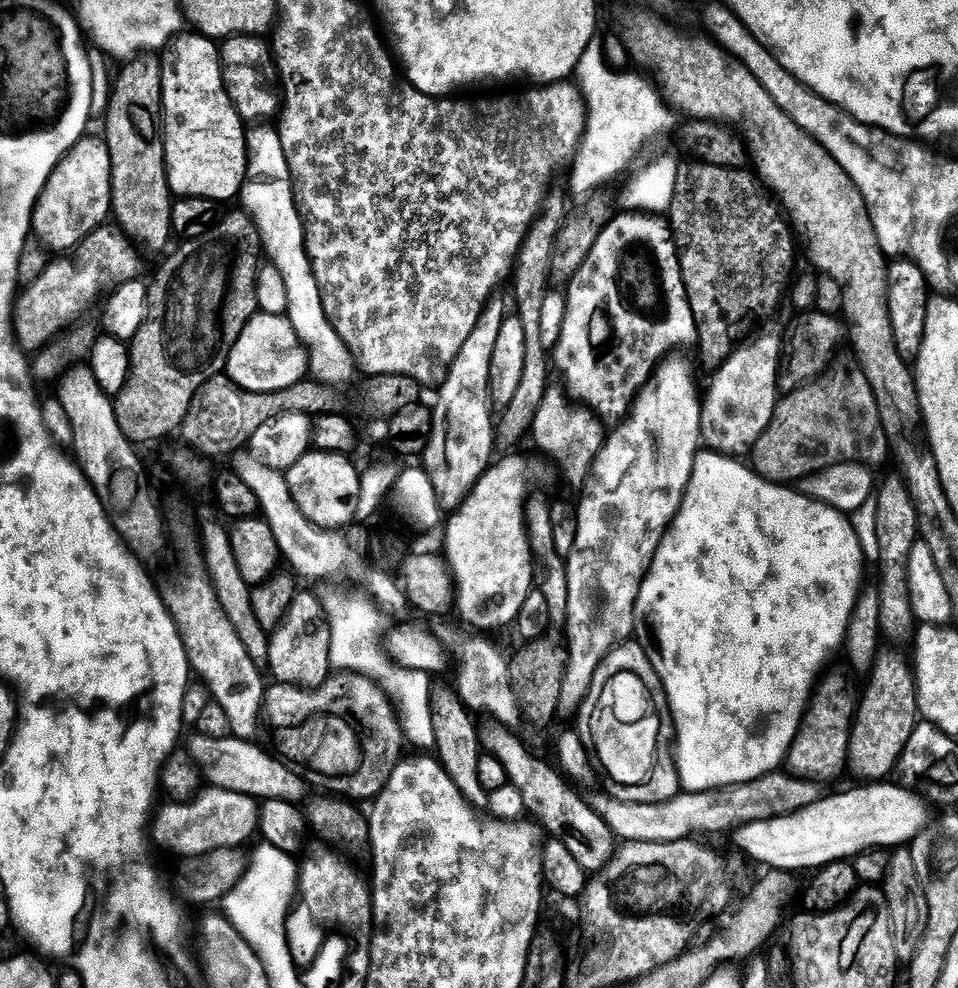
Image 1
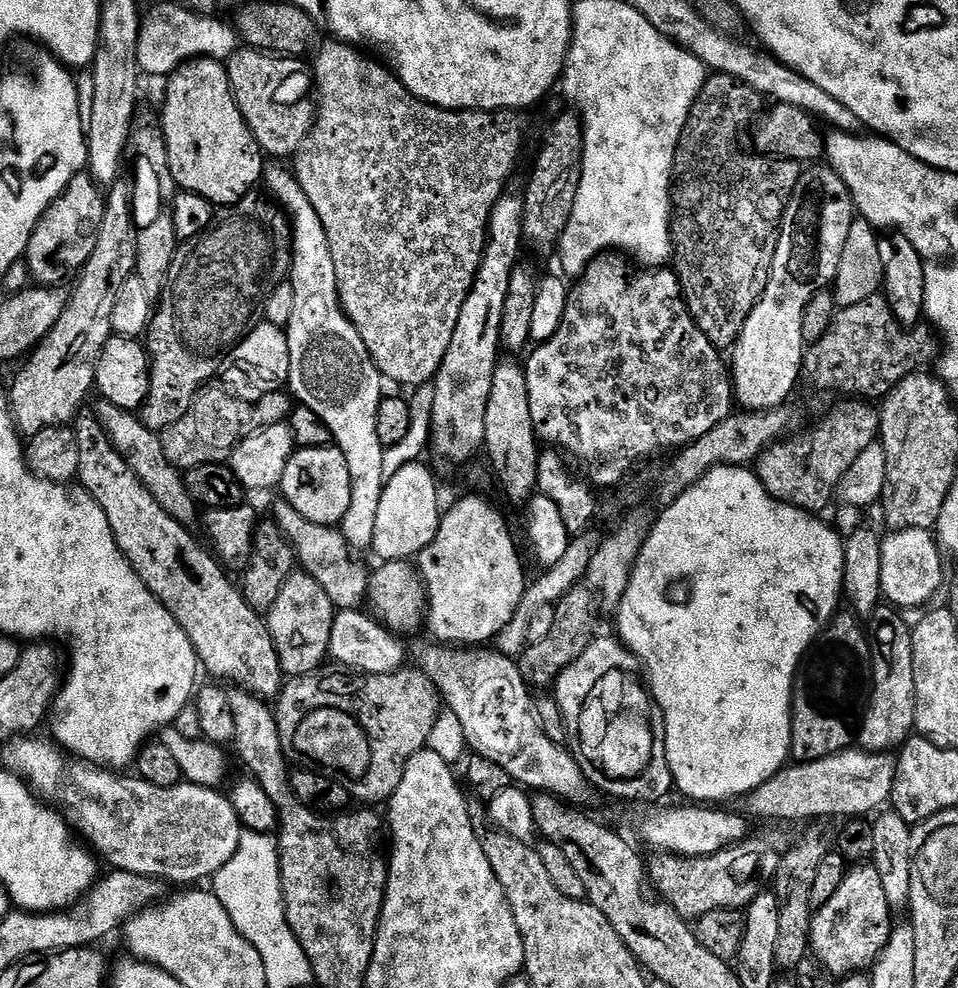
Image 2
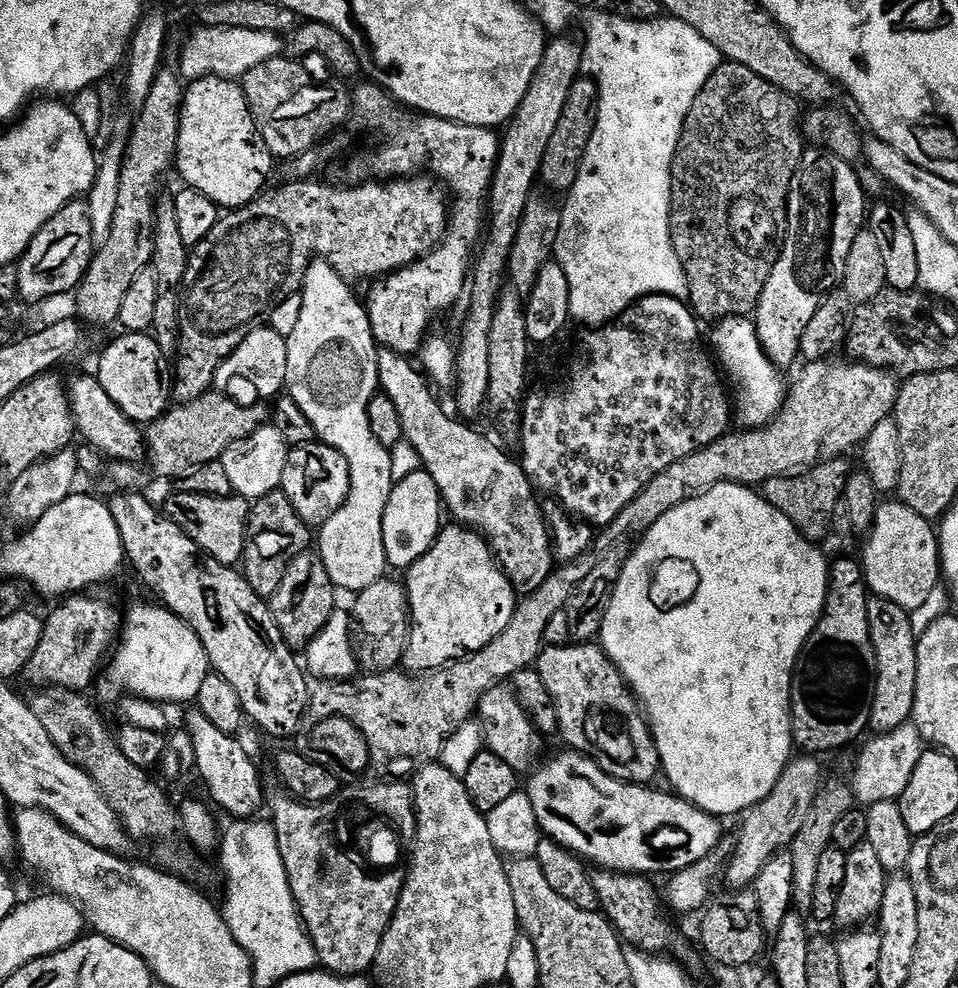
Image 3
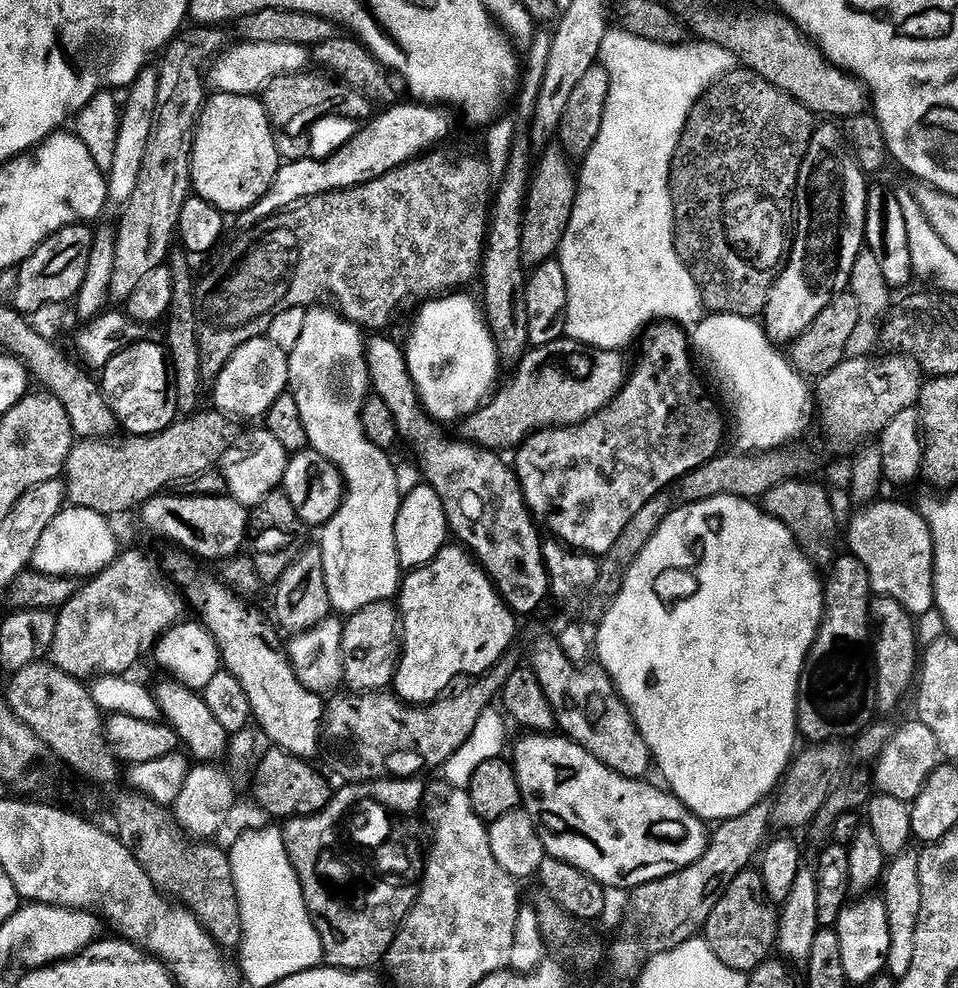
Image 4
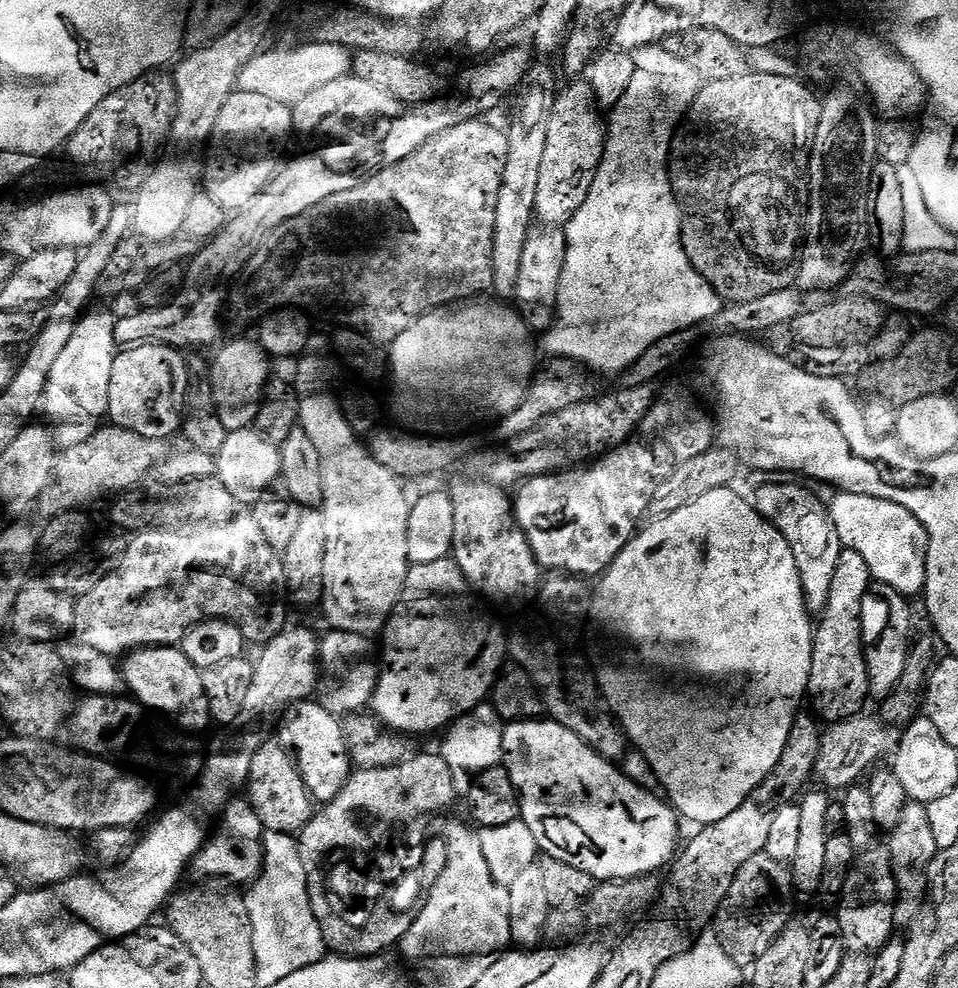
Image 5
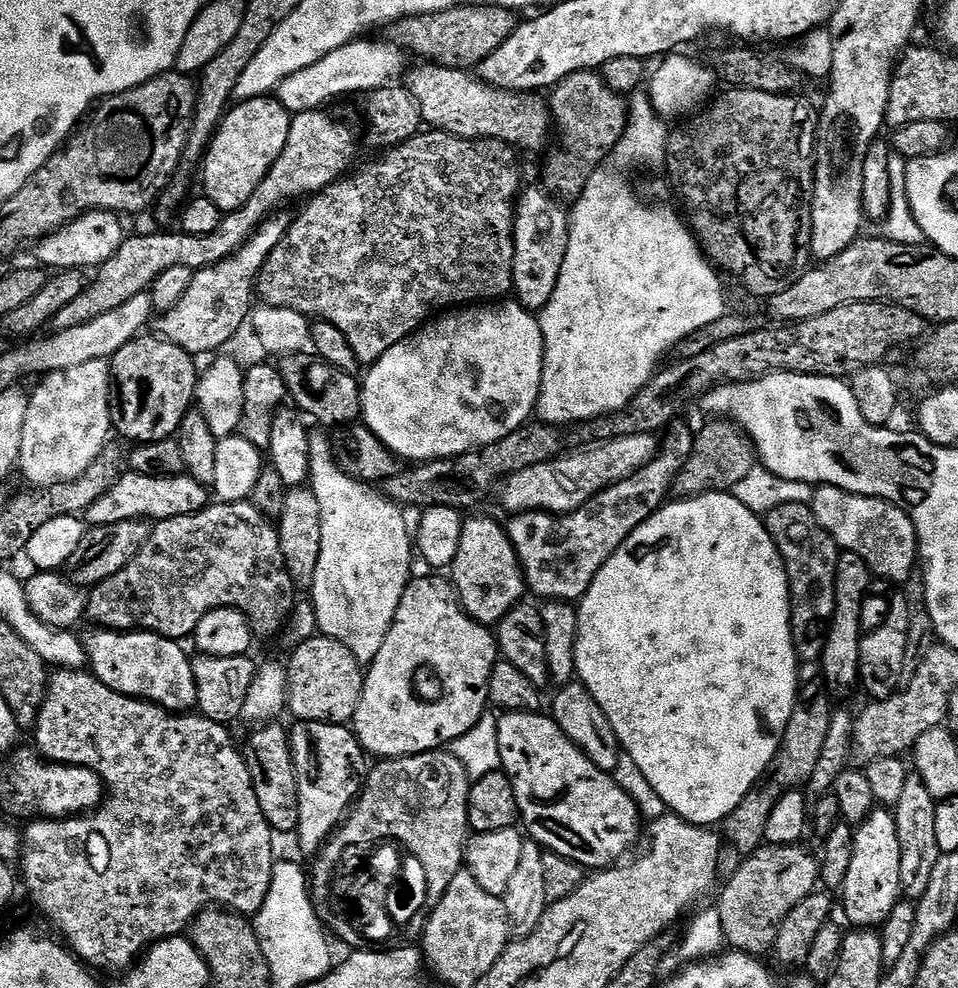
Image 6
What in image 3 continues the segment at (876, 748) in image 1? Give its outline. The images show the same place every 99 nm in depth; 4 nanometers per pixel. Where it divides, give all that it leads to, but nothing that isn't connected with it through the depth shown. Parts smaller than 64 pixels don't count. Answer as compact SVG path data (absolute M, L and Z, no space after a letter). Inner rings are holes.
M869 599L868 617L876 655L876 689L870 728L873 733L883 734L893 732L895 728L909 723L912 719L914 694L918 682L918 632L911 625L910 613L889 600Z

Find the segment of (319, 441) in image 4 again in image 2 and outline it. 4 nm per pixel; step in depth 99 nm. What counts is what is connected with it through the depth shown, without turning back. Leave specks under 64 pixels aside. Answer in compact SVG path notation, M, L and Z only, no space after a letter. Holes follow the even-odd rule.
M269 167L266 172L266 184L277 196L275 199L286 209L292 226L292 270L290 283L294 290L294 314L287 324L288 345L290 346L290 374L287 387L291 395L303 407L314 410L322 422L332 431L335 447L346 458L350 466L352 479L352 494L350 496L350 510L346 510L342 521L342 531L348 539L348 547L353 550L371 549L374 538L374 524L377 521L378 506L382 501L382 494L386 481L384 472L384 455L386 449L378 438L378 406L386 395L385 377L380 374L380 366L370 354L362 334L352 325L343 305L340 304L340 290L336 281L334 258L330 254L330 246L326 238L326 230L314 210L310 206L310 198L302 190L295 175L284 168Z

